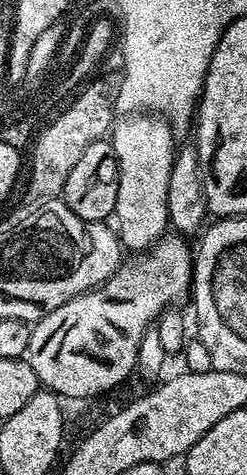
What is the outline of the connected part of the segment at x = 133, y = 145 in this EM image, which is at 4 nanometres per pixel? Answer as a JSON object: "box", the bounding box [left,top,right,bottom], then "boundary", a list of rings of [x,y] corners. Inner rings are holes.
{"box":[111,112,175,251],"boundary":[[[133,112],[116,123],[111,131],[115,156],[119,160],[119,200],[115,230],[126,251],[148,250],[166,233],[167,184],[175,157],[175,131],[164,118],[148,112]]]}

